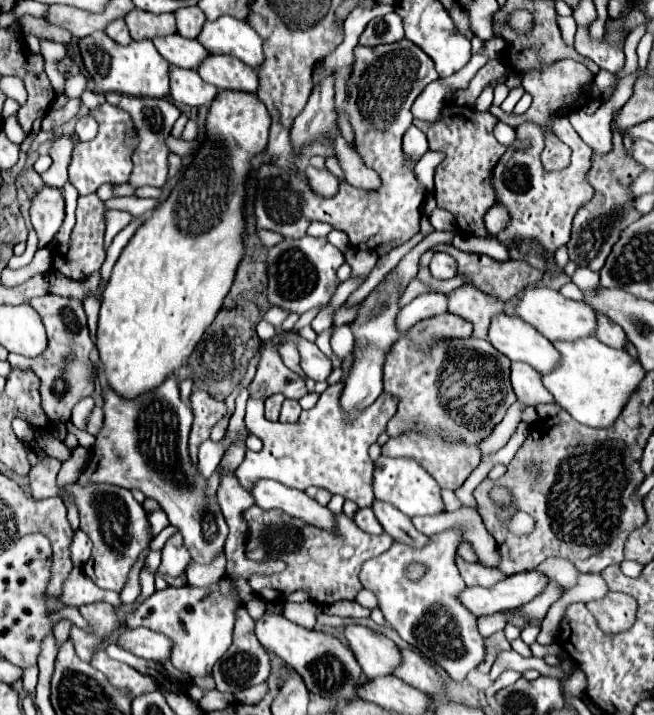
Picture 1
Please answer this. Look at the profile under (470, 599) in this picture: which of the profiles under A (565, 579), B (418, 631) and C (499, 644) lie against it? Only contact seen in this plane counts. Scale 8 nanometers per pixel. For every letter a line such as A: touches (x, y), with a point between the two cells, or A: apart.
A: touches (545, 574)
B: touches (463, 604)
C: apart

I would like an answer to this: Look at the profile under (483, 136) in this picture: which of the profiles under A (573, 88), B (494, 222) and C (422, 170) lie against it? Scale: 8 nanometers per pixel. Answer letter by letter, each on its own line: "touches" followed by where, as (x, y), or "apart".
A: touches (493, 115)
B: touches (483, 220)
C: touches (435, 166)

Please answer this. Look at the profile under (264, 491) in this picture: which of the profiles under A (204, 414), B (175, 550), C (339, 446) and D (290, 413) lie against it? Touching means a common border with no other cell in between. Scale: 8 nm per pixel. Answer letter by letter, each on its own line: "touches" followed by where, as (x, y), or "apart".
A: apart
B: apart
C: touches (277, 481)
D: apart

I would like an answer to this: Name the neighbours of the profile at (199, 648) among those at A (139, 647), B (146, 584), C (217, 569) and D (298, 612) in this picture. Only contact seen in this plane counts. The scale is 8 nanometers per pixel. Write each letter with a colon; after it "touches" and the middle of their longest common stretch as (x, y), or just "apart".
A: touches (155, 631)
B: touches (147, 598)
C: touches (202, 586)
D: apart

